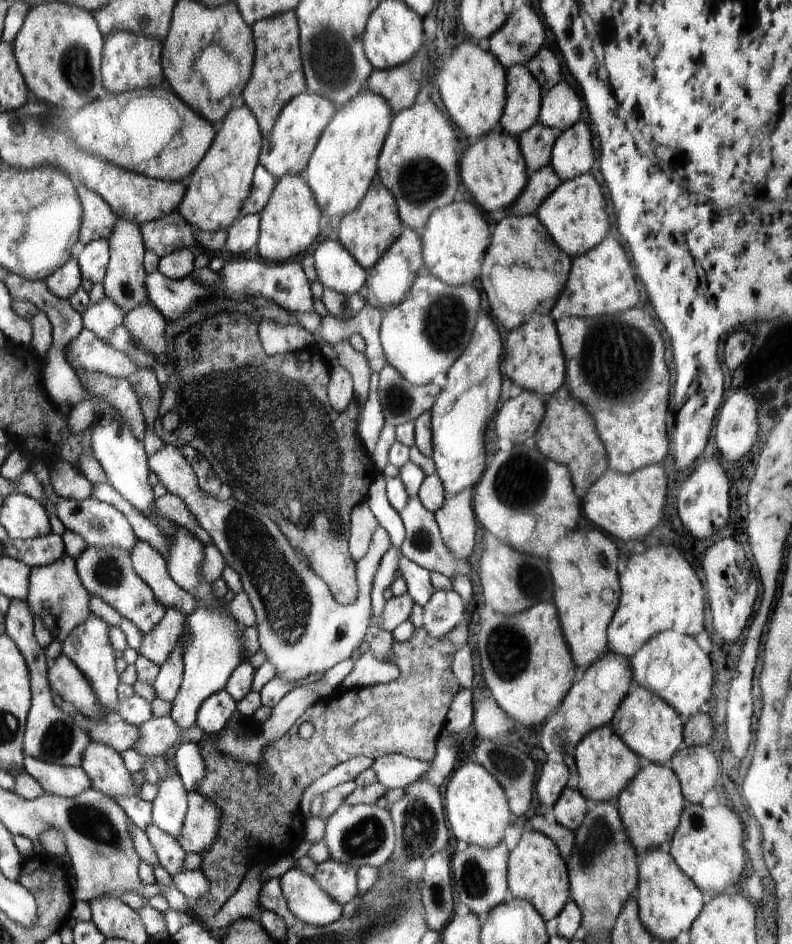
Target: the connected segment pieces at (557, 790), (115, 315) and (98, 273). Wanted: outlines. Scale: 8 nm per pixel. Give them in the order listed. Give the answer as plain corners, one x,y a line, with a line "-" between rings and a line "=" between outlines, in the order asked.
561,759
547,760
542,766
540,779
535,784
540,802
547,806
553,806
570,780
571,770
=
106,297
100,300
98,304
90,304
81,314
81,317
83,326
95,332
97,337
107,345
112,331
118,328
118,325
123,324
122,311
=
104,239
93,240
77,251
78,264
81,264
82,276
94,285
102,283
108,272
110,248

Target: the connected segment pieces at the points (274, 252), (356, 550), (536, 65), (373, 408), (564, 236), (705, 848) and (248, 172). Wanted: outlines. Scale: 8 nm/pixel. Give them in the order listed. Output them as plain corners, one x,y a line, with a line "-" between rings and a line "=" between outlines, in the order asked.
284,175
277,179
270,200
260,212
259,237
255,251
264,260
284,263
302,252
316,240
324,223
324,215
314,193
300,175
=
361,502
353,508
350,516
349,553
353,561
359,565
361,558
368,552
370,543
379,522
368,503
=
541,48
527,64
529,71
540,85
542,96
562,80
558,54
549,48
=
374,388
370,389
367,400
361,408
361,415
359,416
357,424
359,437
364,448
370,455
375,451
376,443
378,442
384,425
385,418
379,396
=
586,173
572,180
562,181
543,201
535,212
547,230
554,248
564,251
570,258
582,256
600,244
609,233
606,203
600,186
592,174
=
685,801
680,815
680,824
666,849
682,872
701,890
706,902
722,894
726,886
735,886
744,870
746,854
742,846
744,830
737,813
722,803
713,808
=
245,104
232,107
216,126
213,143
186,181
184,198
177,208
194,230
206,232
228,230
242,214
264,140
256,117

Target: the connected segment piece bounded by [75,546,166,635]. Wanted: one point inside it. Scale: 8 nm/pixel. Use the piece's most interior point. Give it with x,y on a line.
107,572

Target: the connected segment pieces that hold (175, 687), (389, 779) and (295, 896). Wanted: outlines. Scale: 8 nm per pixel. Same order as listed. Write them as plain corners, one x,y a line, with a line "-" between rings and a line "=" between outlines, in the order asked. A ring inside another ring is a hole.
181,640
174,647
169,659
159,666
160,670
152,684
155,698
160,698
164,702
173,702
178,694
184,673
183,673
183,652
=
397,753
378,757
371,766
377,776
377,782
388,789
406,789
419,776
427,771
430,763
417,762
=
292,856
282,857
282,860
268,862
267,869
263,875
263,880
268,880
272,877
278,877
281,882
281,889
284,893
284,898
288,903
288,910
300,921
309,925
324,926
336,922
342,914
342,906
336,902
321,886
315,882
311,874
306,874
300,869
294,868
296,861

